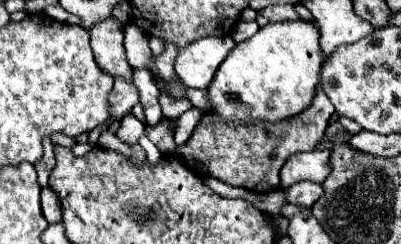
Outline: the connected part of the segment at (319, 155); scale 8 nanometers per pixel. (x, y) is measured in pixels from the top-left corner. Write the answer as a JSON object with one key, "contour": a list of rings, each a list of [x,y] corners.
{"contour":[[[311,150],[291,156],[291,160],[287,160],[287,164],[281,168],[281,188],[289,188],[291,184],[301,180],[321,184],[331,172],[329,156],[329,150]]]}

